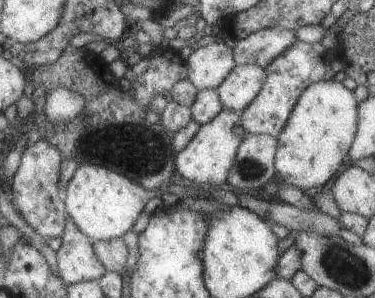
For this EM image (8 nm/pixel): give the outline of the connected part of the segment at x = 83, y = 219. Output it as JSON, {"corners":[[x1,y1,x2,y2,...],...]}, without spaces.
{"corners":[[81,164,77,167,63,195,67,216,73,218,79,230,82,230,93,243,99,239,122,238,126,232,132,230,150,198,151,192,135,180,93,164]]}

